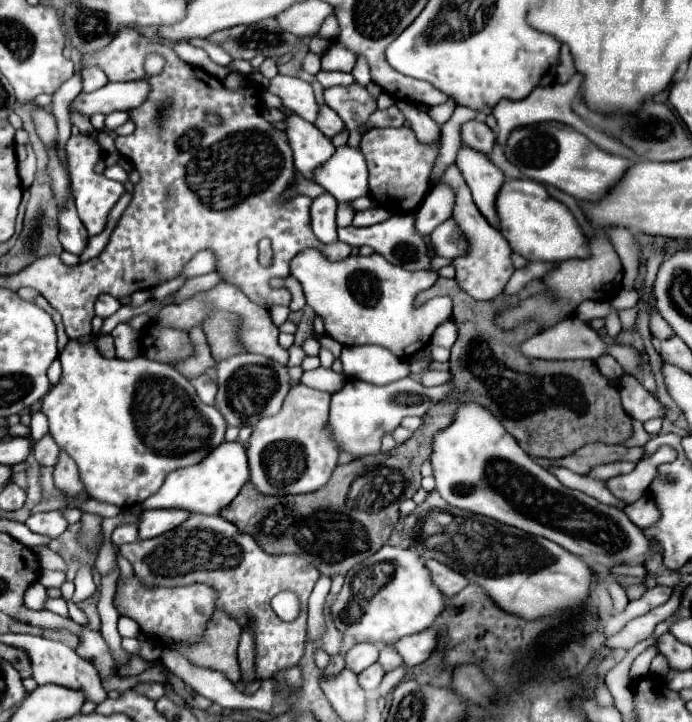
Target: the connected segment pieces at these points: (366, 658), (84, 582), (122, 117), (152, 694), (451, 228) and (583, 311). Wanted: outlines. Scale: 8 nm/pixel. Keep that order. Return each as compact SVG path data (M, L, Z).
M354 644L344 656L346 668L350 668L356 674L362 672L364 668L372 666L376 660L378 660L378 646L376 644Z
M82 564L80 566L80 570L78 570L76 578L74 578L74 584L76 584L76 592L72 596L74 604L78 604L82 600L88 600L94 594L96 586L92 582L92 566L90 564Z
M112 112L106 116L106 130L116 130L128 120L128 112Z
M155 682L140 683L134 687L134 690L154 701L158 701L165 694L164 687Z
M446 220L444 224L440 224L432 234L430 234L430 242L432 242L432 250L436 256L444 256L444 258L456 258L460 254L466 252L466 240L460 236L454 220Z
M586 300L586 302L582 302L578 306L578 312L576 314L584 322L602 318L610 338L614 338L620 332L620 328L622 328L620 326L620 318L618 318L618 310L612 308L608 302L592 302L592 300Z

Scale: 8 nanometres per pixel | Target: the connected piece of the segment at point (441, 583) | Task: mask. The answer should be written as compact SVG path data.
M428 560L426 566L428 566L430 574L432 574L432 582L440 588L440 592L444 594L446 600L452 598L454 594L458 594L468 584L468 580L462 574L454 572L452 568L448 568L448 566L444 566L444 564L436 562L436 560Z

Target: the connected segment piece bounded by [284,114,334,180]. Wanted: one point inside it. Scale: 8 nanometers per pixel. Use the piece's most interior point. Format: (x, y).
(311, 148)

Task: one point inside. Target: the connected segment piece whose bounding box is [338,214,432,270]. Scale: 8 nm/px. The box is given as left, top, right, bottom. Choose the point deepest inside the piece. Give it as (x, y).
(396, 239)

